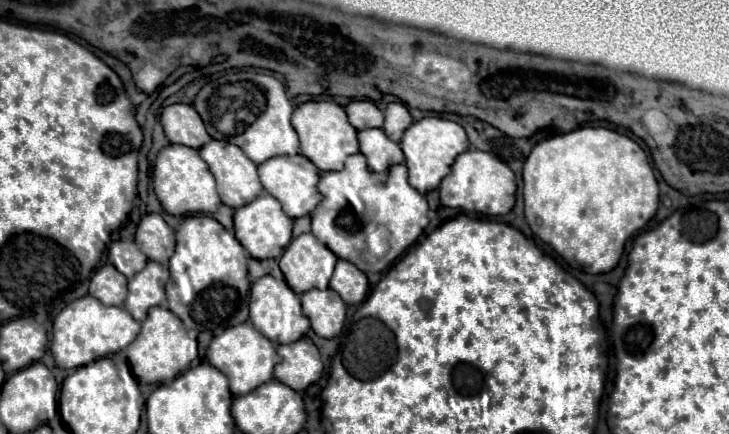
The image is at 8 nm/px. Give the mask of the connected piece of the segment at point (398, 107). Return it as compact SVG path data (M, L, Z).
M402 102L388 104L388 108L384 110L384 116L386 116L386 120L384 120L382 130L386 132L386 136L390 140L396 140L396 142L400 142L402 134L406 132L406 128L414 122L410 112L408 112L408 108Z

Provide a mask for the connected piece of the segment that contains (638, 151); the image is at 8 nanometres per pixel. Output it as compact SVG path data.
M578 128L578 130L572 130L568 134L558 134L558 136L552 136L548 140L538 142L532 148L530 156L526 158L526 162L524 162L522 178L524 178L524 206L526 206L524 214L526 214L526 222L530 224L532 232L544 244L548 244L558 256L562 256L568 264L580 264L582 270L588 272L588 274L610 272L618 264L618 260L620 260L620 256L624 252L624 244L626 244L628 238L635 236L640 231L640 228L644 228L658 210L658 182L656 182L656 188L654 188L654 172L652 172L652 168L648 164L646 152L634 140L630 140L628 136L618 134L614 130L608 130L608 128Z

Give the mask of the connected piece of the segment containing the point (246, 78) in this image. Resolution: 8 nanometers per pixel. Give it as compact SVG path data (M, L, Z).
M246 70L220 76L196 94L194 108L212 138L236 144L254 164L262 164L274 156L292 156L300 150L296 130L290 124L294 106L288 100L282 82L274 76Z

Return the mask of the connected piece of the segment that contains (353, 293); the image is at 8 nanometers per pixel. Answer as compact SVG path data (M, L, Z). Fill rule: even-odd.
M338 260L332 274L332 290L336 290L346 304L360 304L368 294L368 278L352 262Z

